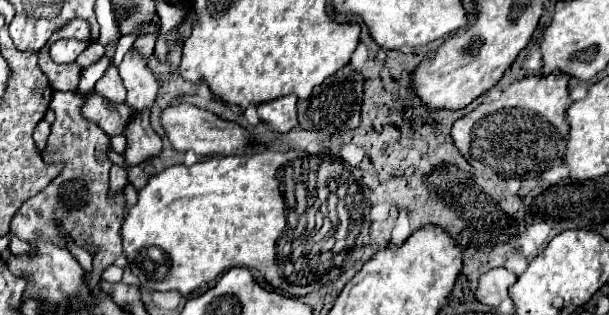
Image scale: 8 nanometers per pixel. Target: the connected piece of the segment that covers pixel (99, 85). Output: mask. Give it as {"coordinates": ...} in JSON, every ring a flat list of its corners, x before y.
{"coordinates":[[114,64,108,66,106,74,96,82,94,86,94,92,100,92,100,96,108,98,108,100,120,100,125,102,126,100,126,88,120,80,120,74,118,74,118,68]]}

